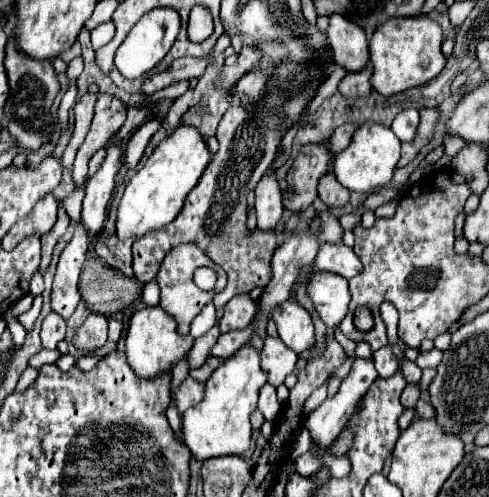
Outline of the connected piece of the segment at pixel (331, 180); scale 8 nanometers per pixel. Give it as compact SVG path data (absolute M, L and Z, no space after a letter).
M327 172L317 186L319 198L329 206L329 208L337 208L337 206L345 206L349 202L349 190L345 186L341 186L335 178L333 172Z

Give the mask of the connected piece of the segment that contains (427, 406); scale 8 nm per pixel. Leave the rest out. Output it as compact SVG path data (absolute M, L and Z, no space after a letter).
M422 399L417 401L416 407L416 416L420 419L430 419L435 416L435 410L429 402L426 402Z

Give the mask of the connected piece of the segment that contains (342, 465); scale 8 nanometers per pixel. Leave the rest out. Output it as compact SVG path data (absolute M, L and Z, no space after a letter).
M313 446L313 452L317 452L323 460L325 466L331 466L331 476L333 478L343 478L351 472L351 462L349 458L331 458L331 454L327 454L327 450L321 450L317 446Z

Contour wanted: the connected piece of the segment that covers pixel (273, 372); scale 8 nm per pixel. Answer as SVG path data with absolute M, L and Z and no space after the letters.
M265 338L265 346L261 350L261 368L267 374L267 382L273 386L283 384L287 374L295 370L297 354L287 348L279 338Z

